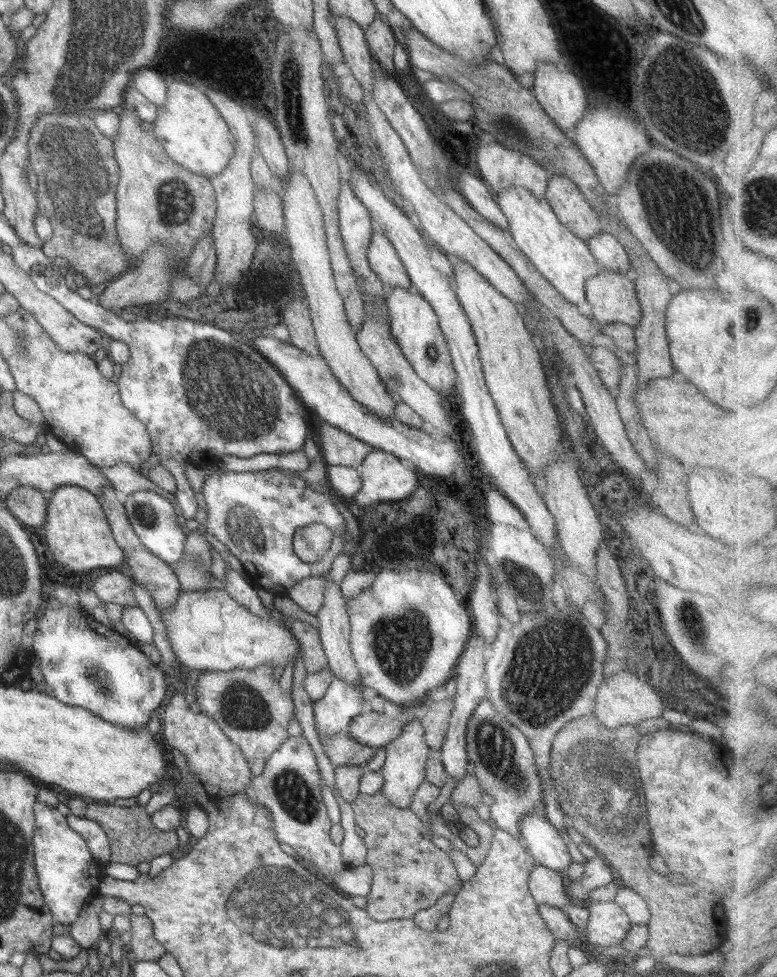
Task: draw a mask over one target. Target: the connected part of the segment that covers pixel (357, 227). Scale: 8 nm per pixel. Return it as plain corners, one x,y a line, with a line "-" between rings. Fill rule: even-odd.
344,179
336,204
341,237
351,267
364,278
366,294
372,296
372,300
378,300
381,295
385,297
387,288
384,288
378,275
370,270
367,259
367,248
370,246
373,233
370,212
354,194
349,182

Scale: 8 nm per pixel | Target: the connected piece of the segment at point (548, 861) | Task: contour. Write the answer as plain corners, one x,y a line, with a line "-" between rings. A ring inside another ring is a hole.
530,812
518,820
518,826
522,836
522,843
537,865
558,872
565,877
566,870
572,865
571,854
567,848
568,843
564,836
558,832
545,816
536,812

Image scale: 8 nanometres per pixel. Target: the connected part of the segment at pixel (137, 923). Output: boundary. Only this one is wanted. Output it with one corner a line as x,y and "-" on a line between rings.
130,914
132,939
130,948
140,961
158,961
164,956
165,948
156,940
153,933
153,924
145,915

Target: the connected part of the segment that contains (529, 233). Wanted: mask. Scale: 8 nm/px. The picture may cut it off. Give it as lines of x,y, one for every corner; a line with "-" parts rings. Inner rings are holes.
514,185
505,191
498,191
495,195
498,206
508,219
508,232
522,254
534,263
538,272
542,273
567,301
576,306
586,302
586,280
604,270
590,252
586,241
560,223
548,201
536,199
526,187

